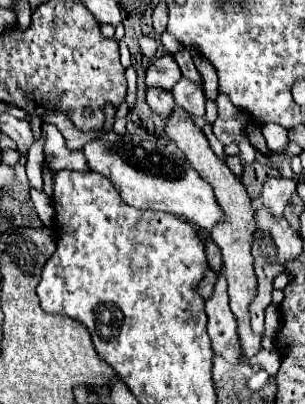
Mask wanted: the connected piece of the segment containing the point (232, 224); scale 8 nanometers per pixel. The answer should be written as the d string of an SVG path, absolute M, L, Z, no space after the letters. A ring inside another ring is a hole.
M179 111L171 119L167 119L165 131L179 145L179 149L185 153L187 161L191 163L191 167L195 171L199 171L199 175L213 187L215 199L217 199L217 203L219 203L219 207L221 207L221 211L225 215L225 219L211 229L211 237L213 237L213 241L219 245L219 249L223 253L223 273L225 273L227 283L229 283L231 311L237 317L237 325L239 325L237 331L239 331L239 341L241 341L243 355L245 357L253 357L261 349L261 337L251 331L249 311L247 311L251 299L255 297L255 289L257 289L257 277L253 273L253 257L251 257L251 235L255 231L255 219L253 219L251 199L249 199L245 187L241 185L241 181L211 151L207 137L203 135L203 131L199 127L193 125L193 121L189 119L189 115L185 111Z

